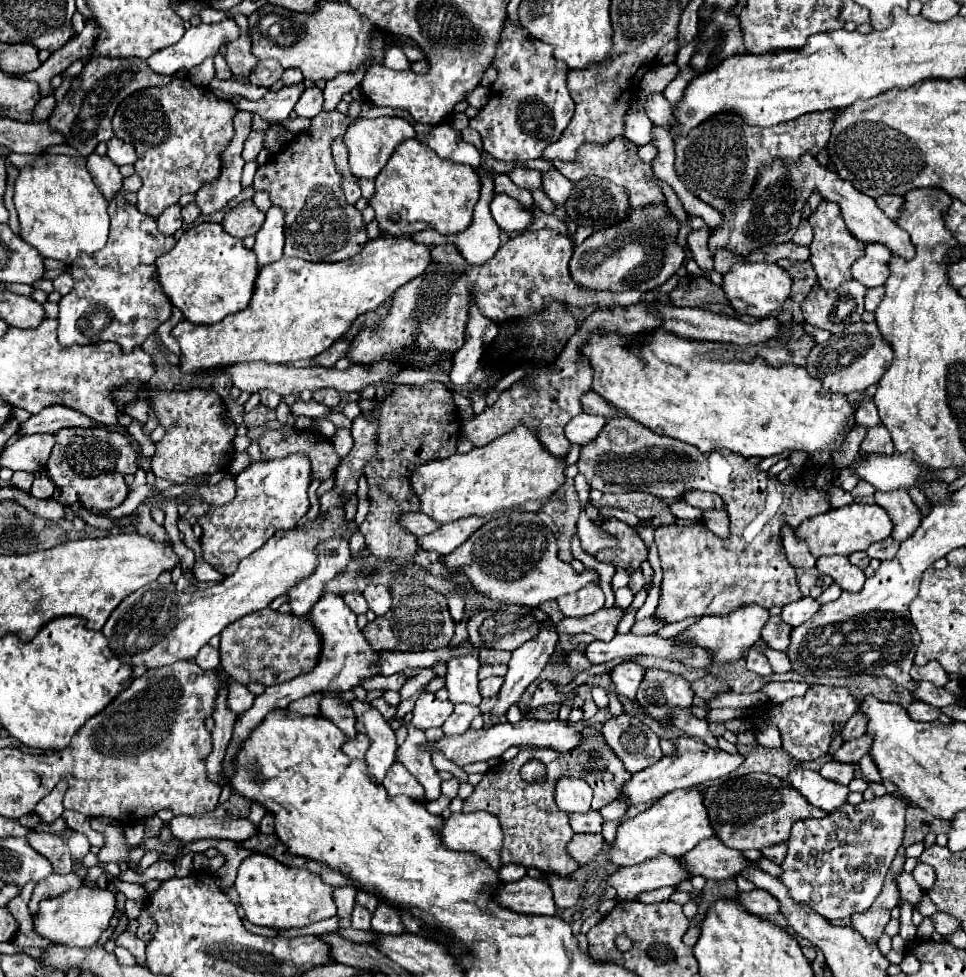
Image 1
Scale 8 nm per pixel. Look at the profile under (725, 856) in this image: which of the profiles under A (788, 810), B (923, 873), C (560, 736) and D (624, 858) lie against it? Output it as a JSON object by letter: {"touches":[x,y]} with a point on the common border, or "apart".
{"A":{"touches":[727,844]},"B":"apart","C":"apart","D":{"touches":[698,843]}}

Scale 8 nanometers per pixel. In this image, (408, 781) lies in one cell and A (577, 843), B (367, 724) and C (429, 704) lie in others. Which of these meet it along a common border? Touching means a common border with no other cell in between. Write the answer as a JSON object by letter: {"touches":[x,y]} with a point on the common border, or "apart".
{"A":"apart","B":{"touches":[386,771]},"C":"apart"}

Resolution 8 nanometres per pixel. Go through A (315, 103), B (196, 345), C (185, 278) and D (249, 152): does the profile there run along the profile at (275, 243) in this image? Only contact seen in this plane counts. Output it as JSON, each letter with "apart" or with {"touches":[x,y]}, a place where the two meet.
{"A":"apart","B":{"touches":[271,263]},"C":{"touches":[255,258]},"D":"apart"}

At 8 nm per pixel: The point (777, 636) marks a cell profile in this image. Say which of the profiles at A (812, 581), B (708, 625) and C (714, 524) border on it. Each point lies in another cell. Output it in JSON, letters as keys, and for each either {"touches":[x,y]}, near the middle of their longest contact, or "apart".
{"A":"apart","B":{"touches":[763,628]},"C":"apart"}

